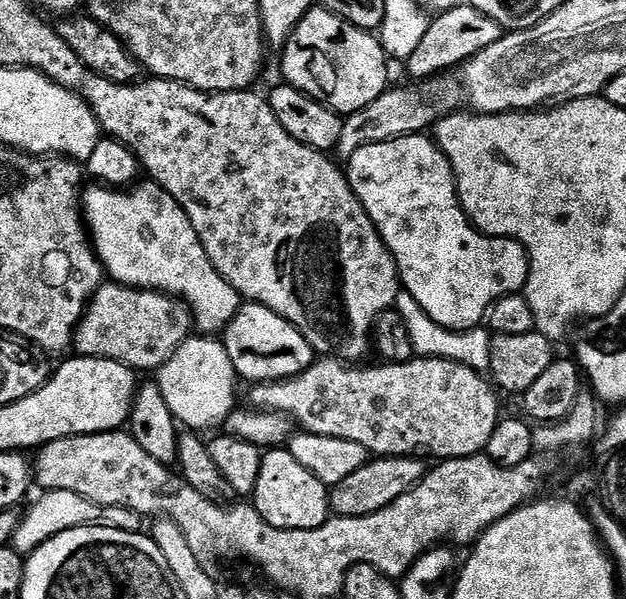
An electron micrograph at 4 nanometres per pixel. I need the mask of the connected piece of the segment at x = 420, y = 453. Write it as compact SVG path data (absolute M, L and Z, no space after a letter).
M325 355L314 360L298 377L254 384L250 388L253 390L249 393L248 404L262 411L284 413L304 432L351 439L351 443L359 443L377 457L437 457L433 459L442 462L450 461L452 457L475 457L485 450L499 420L497 412L501 409L497 402L498 390L488 376L458 361L444 361L442 357L414 356L411 361L376 364L350 367L336 357Z

